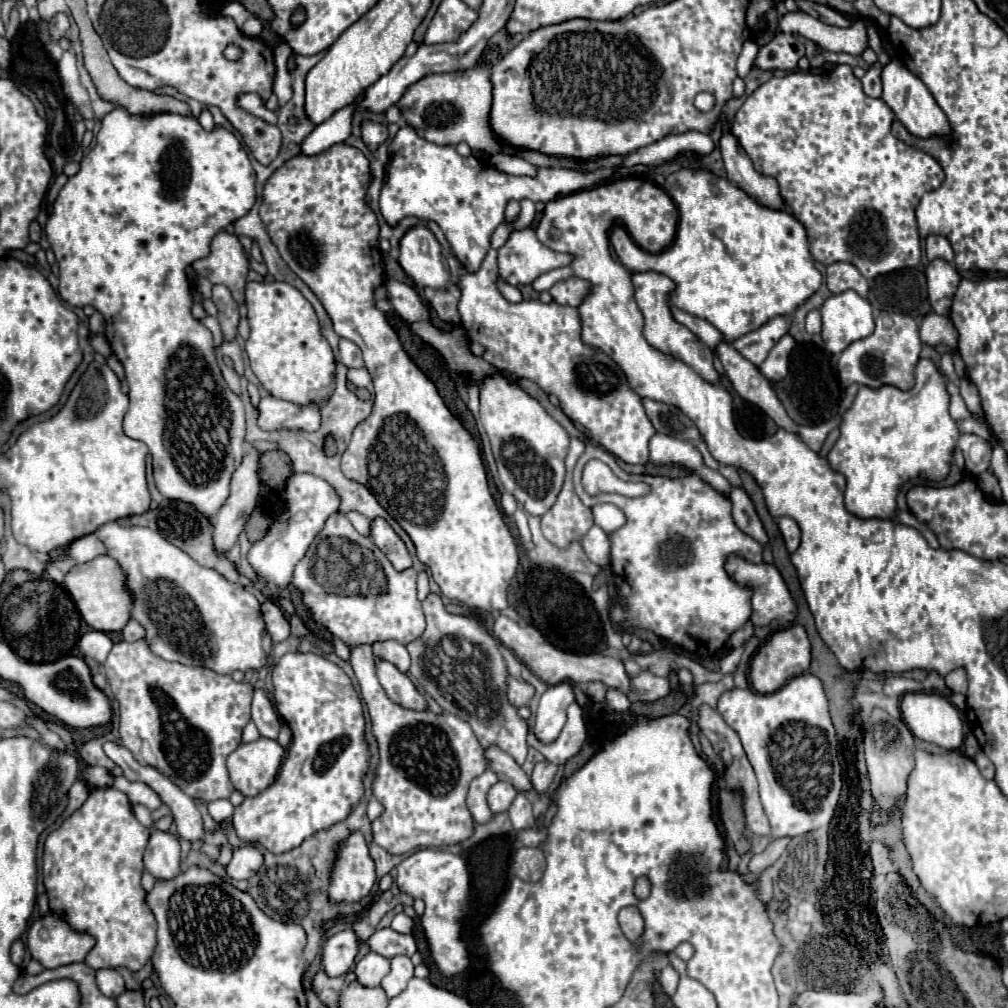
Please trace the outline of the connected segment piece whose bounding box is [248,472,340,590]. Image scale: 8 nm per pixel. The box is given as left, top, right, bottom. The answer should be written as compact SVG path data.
M294 472L288 476L278 498L282 500L282 512L272 520L264 538L252 544L248 562L260 578L264 578L268 584L274 584L276 590L284 590L292 582L294 566L304 558L308 546L322 530L326 518L340 508L340 498L326 480L306 472Z

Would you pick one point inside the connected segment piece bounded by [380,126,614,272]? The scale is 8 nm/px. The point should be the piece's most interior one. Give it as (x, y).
(465, 197)

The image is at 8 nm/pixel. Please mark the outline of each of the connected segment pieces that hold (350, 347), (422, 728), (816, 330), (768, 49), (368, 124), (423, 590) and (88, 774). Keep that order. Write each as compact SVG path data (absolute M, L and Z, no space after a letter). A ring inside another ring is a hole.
M340 340L340 362L348 368L362 368L364 360L360 348L356 348L350 340Z
M372 646L352 648L350 664L368 706L372 734L380 750L372 794L384 806L384 814L372 822L374 842L390 854L406 854L414 848L452 846L468 840L474 834L474 824L464 796L470 782L486 770L482 746L470 724L448 712L412 712L392 704L378 682Z
M812 310L808 316L806 316L806 330L810 334L820 334L822 330L822 320L820 320L820 312L818 310Z
M776 34L776 38L758 50L756 66L762 70L794 70L804 56L804 44L792 34Z
M362 120L360 122L360 132L362 132L362 142L370 150L376 150L380 144L384 144L388 140L386 124L378 124L378 122L372 122L372 120Z
M422 571L417 576L417 597L420 601L423 601L429 593L429 575Z
M86 766L80 774L90 786L112 786L114 782L112 774L102 766Z

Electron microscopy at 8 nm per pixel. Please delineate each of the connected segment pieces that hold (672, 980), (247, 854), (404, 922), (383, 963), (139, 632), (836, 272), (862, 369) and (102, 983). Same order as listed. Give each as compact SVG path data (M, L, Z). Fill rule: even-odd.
M666 966L666 970L662 970L662 974L660 974L660 984L662 984L662 990L664 990L666 994L676 992L678 976L676 976L676 970L674 970L672 966Z
M250 844L240 846L238 850L234 850L234 856L226 866L226 876L234 880L248 880L258 872L260 864L262 864L262 854L254 846Z
M400 912L400 914L396 914L394 920L392 920L392 928L394 928L396 932L400 932L400 934L410 934L410 930L412 930L412 920L410 920L404 912Z
M368 952L354 968L356 980L364 986L364 988L376 988L380 986L382 978L388 974L390 968L390 960L384 960L384 956Z
M128 620L128 624L122 628L122 636L126 642L134 642L144 638L144 628L140 628L140 624L136 624L136 620Z
M850 262L830 264L828 270L826 270L826 284L828 284L828 290L832 294L840 294L840 292L846 292L846 290L854 290L862 298L866 298L866 294L868 294L866 278Z
M880 312L876 316L874 332L858 342L852 342L838 358L836 370L844 388L860 384L868 388L894 386L898 390L910 390L914 386L914 370L920 358L922 342L918 336L918 324L912 316L900 316L898 312Z
M98 970L96 982L98 982L98 988L104 992L104 996L110 996L110 998L118 998L126 990L124 980L116 970Z

